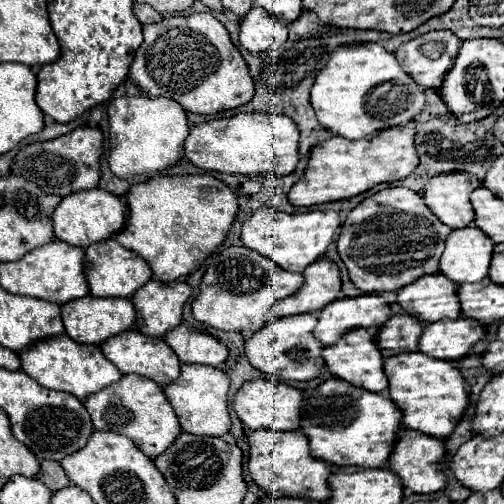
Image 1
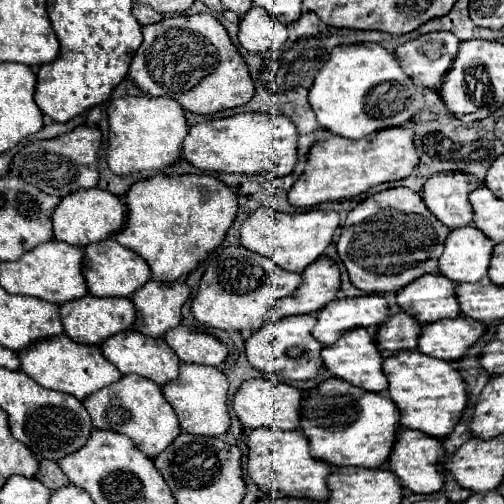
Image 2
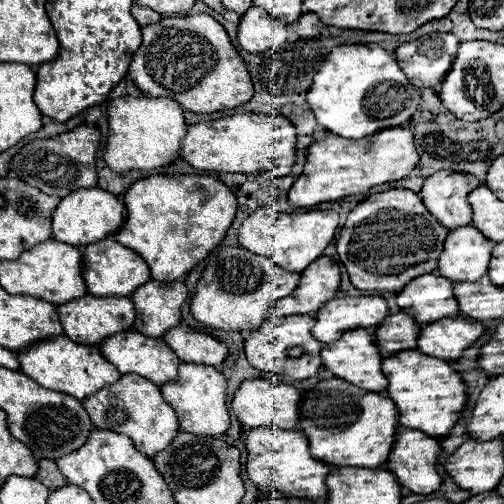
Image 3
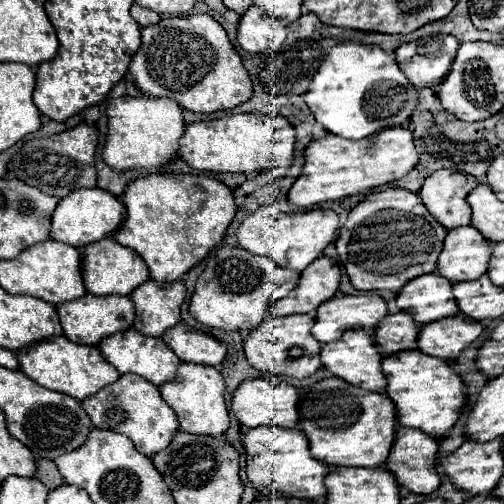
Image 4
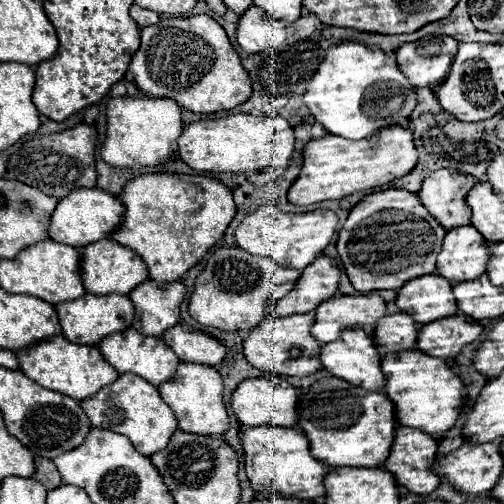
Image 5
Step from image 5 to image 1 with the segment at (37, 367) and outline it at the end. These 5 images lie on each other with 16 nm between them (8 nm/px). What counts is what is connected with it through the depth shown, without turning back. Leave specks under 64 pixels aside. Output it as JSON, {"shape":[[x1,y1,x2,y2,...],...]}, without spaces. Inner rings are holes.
{"shape":[[66,334,38,340,38,342,30,344,28,348,20,350,18,356,22,362,22,370,30,378,34,378,40,386,44,386,48,390,60,390,60,392,74,394,80,400,122,378,120,370,110,360,104,358,104,354,98,346,78,344,72,338,68,338]]}

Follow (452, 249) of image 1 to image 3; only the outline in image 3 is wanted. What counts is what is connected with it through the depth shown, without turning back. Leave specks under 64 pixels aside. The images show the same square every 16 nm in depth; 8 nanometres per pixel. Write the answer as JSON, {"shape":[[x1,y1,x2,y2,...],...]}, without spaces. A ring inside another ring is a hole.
{"shape":[[474,226,450,230,438,258,438,272,450,282,480,280,488,272,492,242]]}

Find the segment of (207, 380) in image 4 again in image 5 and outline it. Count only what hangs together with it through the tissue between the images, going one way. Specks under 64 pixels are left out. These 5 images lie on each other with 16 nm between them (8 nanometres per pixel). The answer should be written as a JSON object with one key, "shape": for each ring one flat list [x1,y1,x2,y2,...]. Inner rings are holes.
{"shape":[[180,362,174,378,160,384,158,392,162,400,174,410,180,430,192,434,204,434,204,436,220,436,226,432,228,414,222,402,222,378,216,368]]}

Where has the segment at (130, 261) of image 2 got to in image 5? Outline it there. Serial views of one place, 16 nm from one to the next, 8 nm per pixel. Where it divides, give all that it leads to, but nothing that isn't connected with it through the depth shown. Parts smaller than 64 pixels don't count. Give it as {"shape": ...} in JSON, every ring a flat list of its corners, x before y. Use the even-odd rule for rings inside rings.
{"shape":[[112,238,84,246,80,270,82,270,82,284,90,294,112,294,112,292,128,294,132,288,136,288,148,278,148,270,144,268,140,256,136,256,136,252,132,252,130,248,116,244]]}

